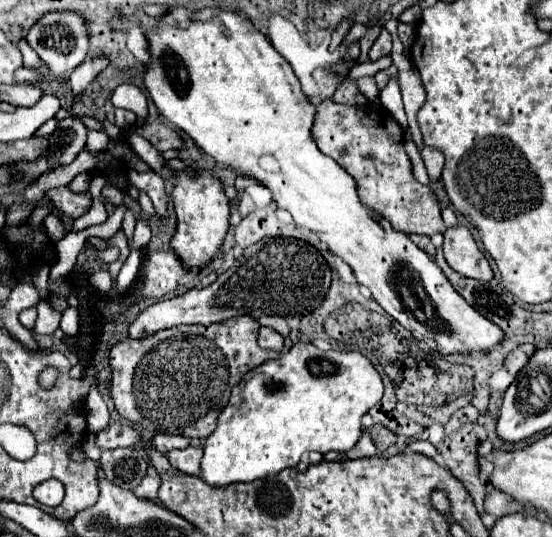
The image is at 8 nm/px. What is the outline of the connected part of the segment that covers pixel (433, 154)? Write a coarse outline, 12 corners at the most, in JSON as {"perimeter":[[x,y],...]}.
{"perimeter":[[424,147],[422,155],[430,183],[440,179],[444,155]]}

